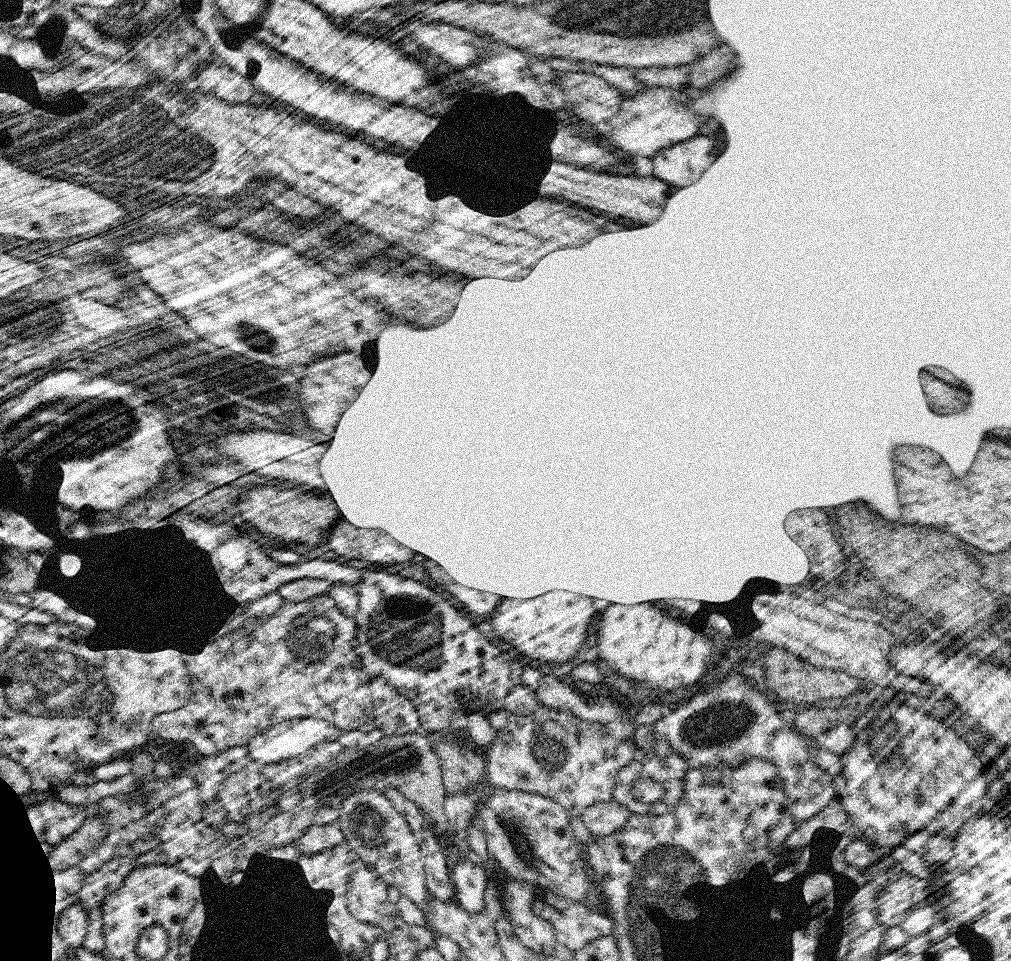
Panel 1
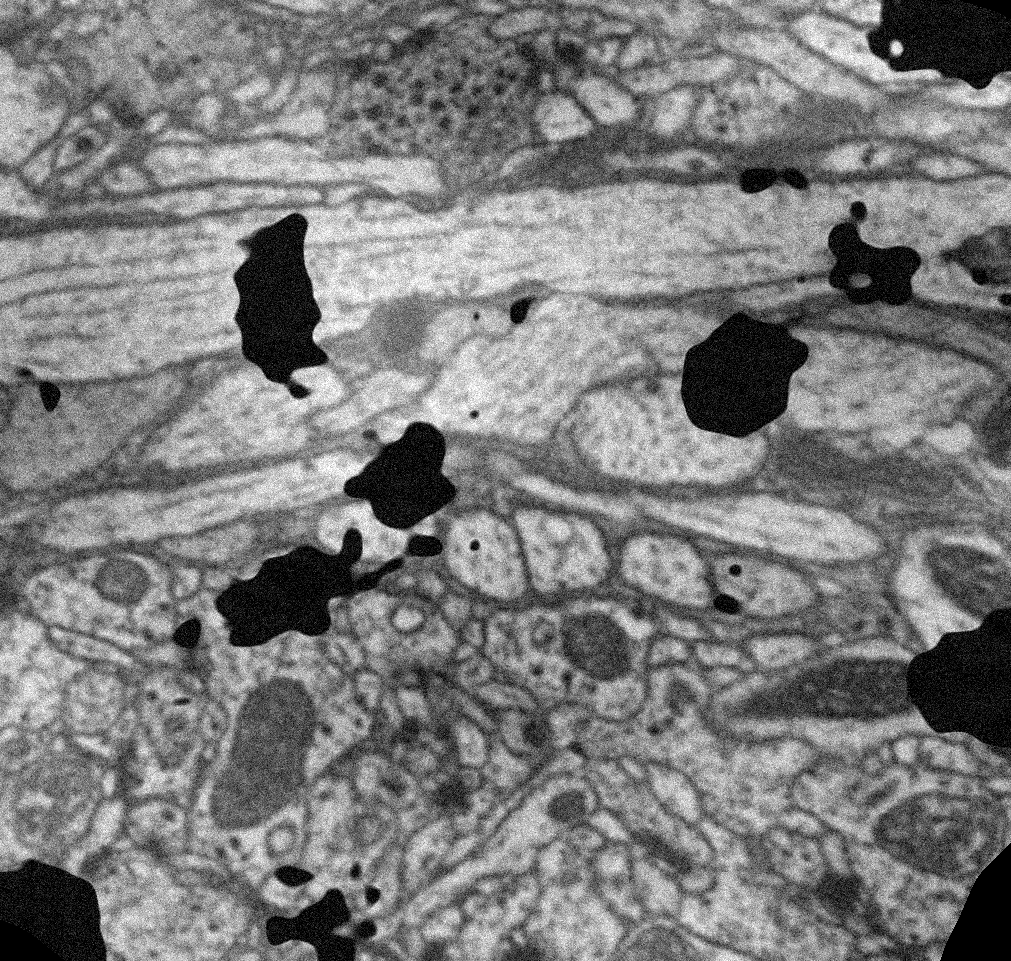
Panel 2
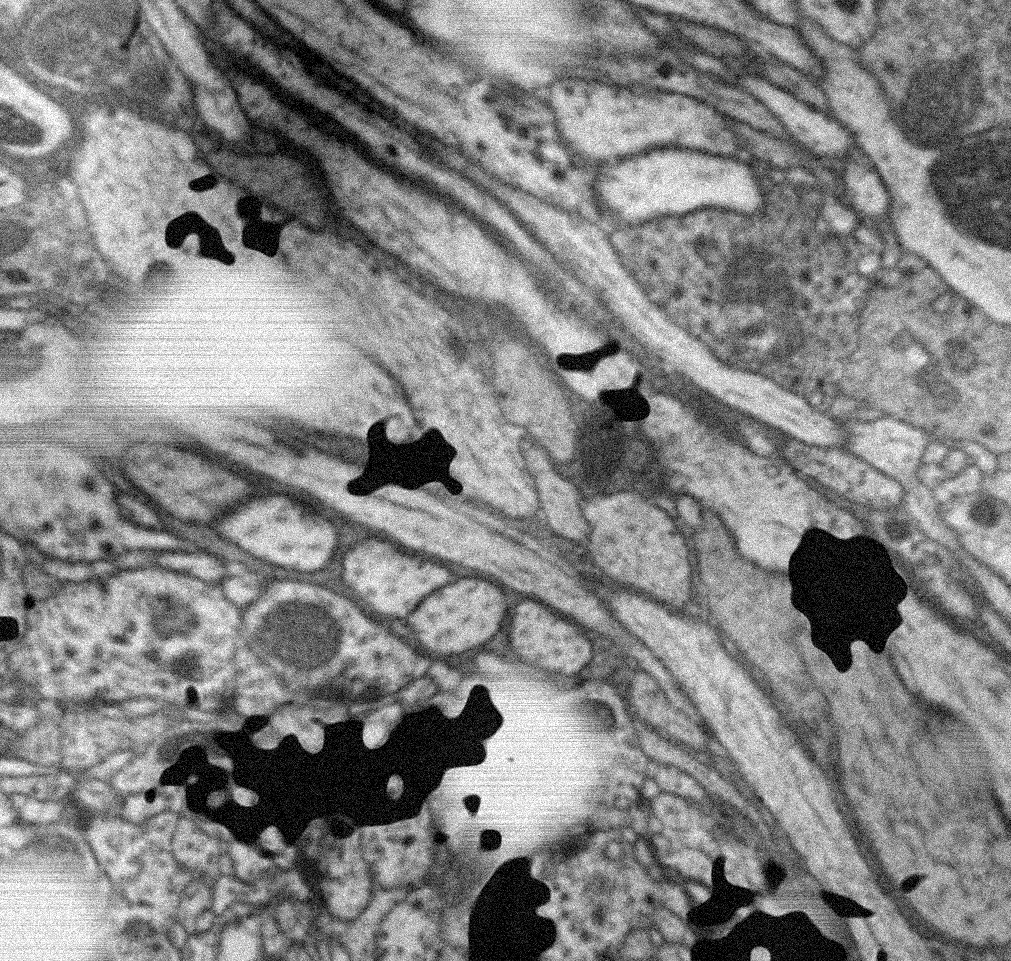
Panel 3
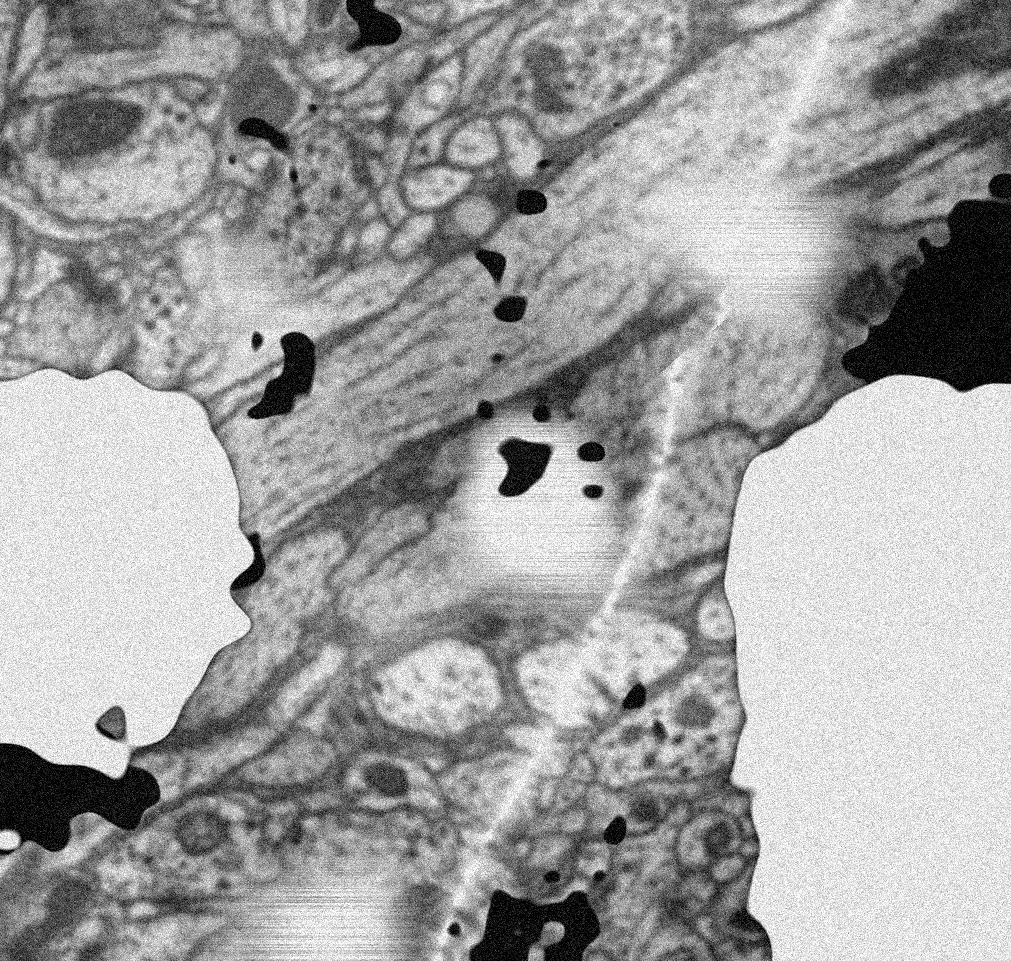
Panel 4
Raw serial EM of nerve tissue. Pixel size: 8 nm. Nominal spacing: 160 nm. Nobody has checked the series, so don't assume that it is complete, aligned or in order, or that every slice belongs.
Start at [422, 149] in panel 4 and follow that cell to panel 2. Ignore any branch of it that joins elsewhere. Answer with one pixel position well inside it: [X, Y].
[647, 81]

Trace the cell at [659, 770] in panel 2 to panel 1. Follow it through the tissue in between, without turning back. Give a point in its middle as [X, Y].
[290, 739]

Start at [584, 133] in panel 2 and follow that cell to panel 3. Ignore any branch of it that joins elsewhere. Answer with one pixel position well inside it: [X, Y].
[669, 183]

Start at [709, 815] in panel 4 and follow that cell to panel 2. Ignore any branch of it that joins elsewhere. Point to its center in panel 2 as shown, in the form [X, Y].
[560, 800]

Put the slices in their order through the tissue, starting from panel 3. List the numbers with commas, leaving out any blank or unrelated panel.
3, 1, 2, 4

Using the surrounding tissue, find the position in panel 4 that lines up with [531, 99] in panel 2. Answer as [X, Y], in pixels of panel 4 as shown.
[378, 187]

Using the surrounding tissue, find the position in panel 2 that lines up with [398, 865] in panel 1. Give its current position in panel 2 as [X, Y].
[516, 838]

